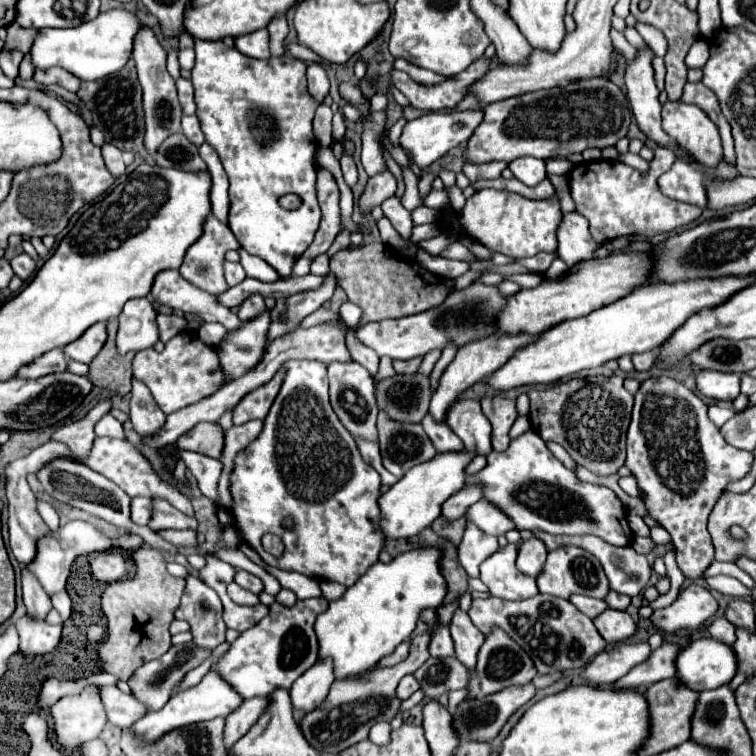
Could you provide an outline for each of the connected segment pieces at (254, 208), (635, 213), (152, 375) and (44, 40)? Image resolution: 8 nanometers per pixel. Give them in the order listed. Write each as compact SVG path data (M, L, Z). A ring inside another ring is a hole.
M194 39L194 49L196 49L196 65L192 69L192 83L194 83L194 89L196 89L196 117L200 119L200 125L202 125L202 131L204 131L204 137L206 137L206 143L210 147L214 147L214 151L218 153L222 165L224 165L224 171L228 175L228 181L230 181L230 213L228 213L228 225L232 229L232 233L236 235L240 247L244 247L250 255L256 255L260 259L264 259L268 265L272 265L280 277L288 277L290 271L292 271L292 265L294 261L308 249L308 245L312 243L314 239L314 233L318 229L318 223L320 223L320 207L318 207L318 199L316 199L316 165L314 165L314 155L316 155L316 149L318 149L318 141L314 137L314 131L312 131L312 117L314 117L314 111L320 103L314 103L314 97L308 93L308 87L306 87L306 63L300 61L300 59L294 59L292 55L282 55L282 57L272 57L272 59L252 59L252 57L246 57L242 55L238 49L234 47L226 47L222 41L200 41L200 39ZM286 193L296 193L300 199L302 199L302 205L294 211L286 211L278 205L278 197L286 195Z
M646 140L646 144L654 149L654 159L650 161L650 169L646 173L640 173L626 163L620 161L584 161L578 163L568 173L570 183L570 195L576 203L576 209L580 215L584 215L590 221L590 235L596 243L610 241L620 235L636 235L646 233L648 237L654 237L658 233L668 233L678 227L684 227L698 219L702 213L700 207L680 203L674 199L668 199L660 193L656 179L672 167L676 161L674 153L670 149L658 147L653 141Z
M182 331L166 343L162 353L156 353L154 349L136 353L132 361L132 375L150 389L154 401L166 415L212 395L214 391L218 391L218 387L226 383L220 373L216 349L204 345L198 339L196 331Z
M110 9L96 19L72 29L42 29L30 47L30 61L36 69L60 67L74 73L82 81L102 79L120 71L130 59L132 39L140 31L142 21L126 9Z

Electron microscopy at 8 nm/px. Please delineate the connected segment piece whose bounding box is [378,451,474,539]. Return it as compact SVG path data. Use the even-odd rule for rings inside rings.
M470 451L462 453L438 453L434 459L412 467L406 475L394 483L380 499L380 517L378 529L384 533L386 539L410 539L418 535L422 529L430 527L434 519L440 517L442 503L456 491L464 487L466 481L466 465L474 455Z

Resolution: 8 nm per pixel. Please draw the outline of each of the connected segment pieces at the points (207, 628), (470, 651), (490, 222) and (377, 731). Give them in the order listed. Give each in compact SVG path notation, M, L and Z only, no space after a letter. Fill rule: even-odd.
M186 577L186 589L174 615L176 619L190 623L196 645L218 647L224 643L226 625L222 621L222 603L218 595L198 577Z
M460 607L452 615L450 633L452 633L452 639L454 639L454 649L456 649L458 659L466 667L476 667L476 653L478 653L480 645L484 643L484 635L476 631L468 613L462 611Z
M482 189L474 193L460 215L450 213L444 217L444 227L450 227L458 233L480 241L488 249L510 257L532 257L536 253L554 253L556 251L556 227L560 223L560 203L556 197L546 201L530 201L518 193Z
M376 723L372 729L370 729L370 737L368 737L372 743L376 745L384 745L390 741L390 723Z

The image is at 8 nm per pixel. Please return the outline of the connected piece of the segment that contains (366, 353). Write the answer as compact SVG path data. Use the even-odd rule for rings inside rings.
M346 329L346 345L348 345L354 361L358 361L360 365L364 365L364 367L370 371L370 375L376 375L376 373L378 373L378 355L376 355L374 351L370 351L368 347L360 345L360 343L352 337L352 331L350 331L350 329Z

